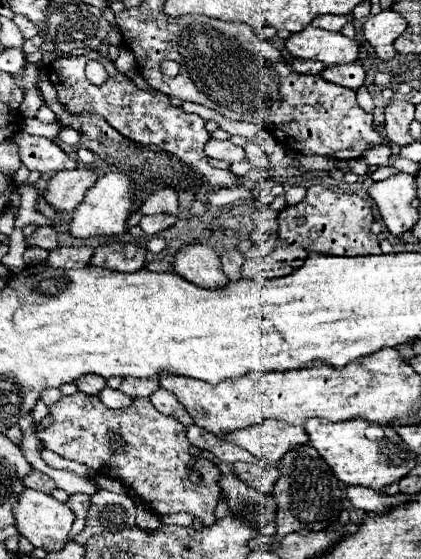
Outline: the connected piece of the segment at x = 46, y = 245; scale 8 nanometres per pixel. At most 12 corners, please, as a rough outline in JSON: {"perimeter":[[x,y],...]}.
{"perimeter":[[40,227],[24,237],[26,247],[52,251],[58,247],[58,231]]}

